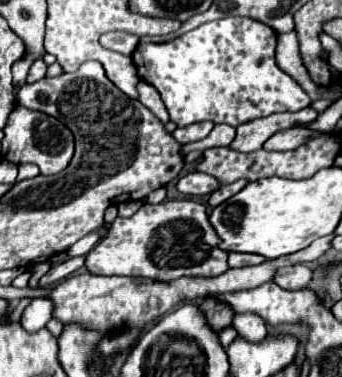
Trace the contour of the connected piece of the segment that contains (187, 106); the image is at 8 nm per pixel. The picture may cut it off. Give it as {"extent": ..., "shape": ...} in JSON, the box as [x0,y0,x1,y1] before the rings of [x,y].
{"extent":[133,17,311,127],"shape":[[[247,17],[205,23],[165,43],[139,43],[133,61],[137,75],[153,85],[177,127],[197,121],[241,125],[271,113],[299,111],[311,99],[301,85],[275,63],[277,35],[269,25]]]}

